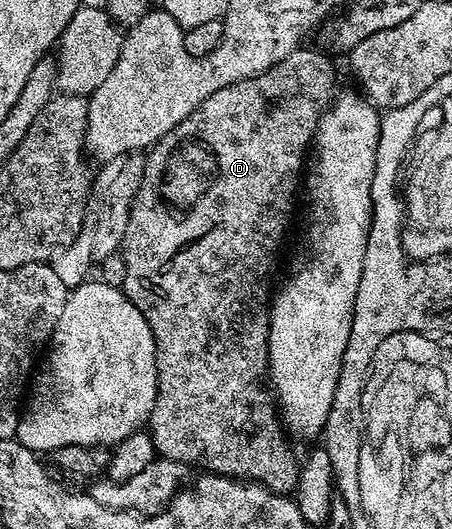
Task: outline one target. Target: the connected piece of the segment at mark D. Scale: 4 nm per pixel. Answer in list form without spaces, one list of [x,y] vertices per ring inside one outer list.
[[[299,47],[292,51],[280,63],[268,67],[268,71],[257,73],[254,77],[228,87],[220,87],[216,95],[208,95],[188,119],[184,119],[168,135],[160,138],[145,154],[146,166],[138,194],[130,204],[130,218],[126,234],[122,240],[121,255],[126,264],[124,283],[121,290],[129,301],[144,315],[156,343],[156,371],[158,372],[158,390],[156,403],[150,412],[148,432],[154,441],[159,458],[168,461],[181,461],[187,467],[203,465],[206,473],[219,473],[221,477],[233,477],[235,481],[254,481],[273,493],[293,494],[298,486],[300,457],[290,450],[292,444],[280,416],[276,398],[268,388],[268,355],[270,335],[270,309],[272,288],[270,272],[274,269],[274,260],[278,257],[278,248],[286,237],[286,228],[290,225],[290,216],[294,213],[294,192],[300,189],[300,174],[304,169],[302,152],[311,148],[314,133],[318,129],[318,120],[330,107],[336,96],[334,89],[334,65],[321,48],[306,49]]]

